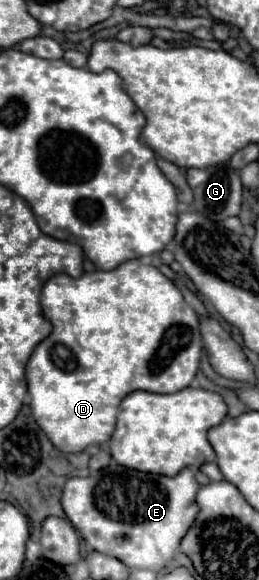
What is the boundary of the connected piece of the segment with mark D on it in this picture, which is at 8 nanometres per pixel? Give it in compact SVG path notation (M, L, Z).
M131 259L113 271L83 273L73 279L65 273L53 275L41 291L41 307L53 331L43 339L25 369L31 395L31 413L41 431L63 453L81 453L89 445L111 439L121 399L137 389L151 393L175 393L191 385L201 359L199 317L185 303L179 287L157 267Z

